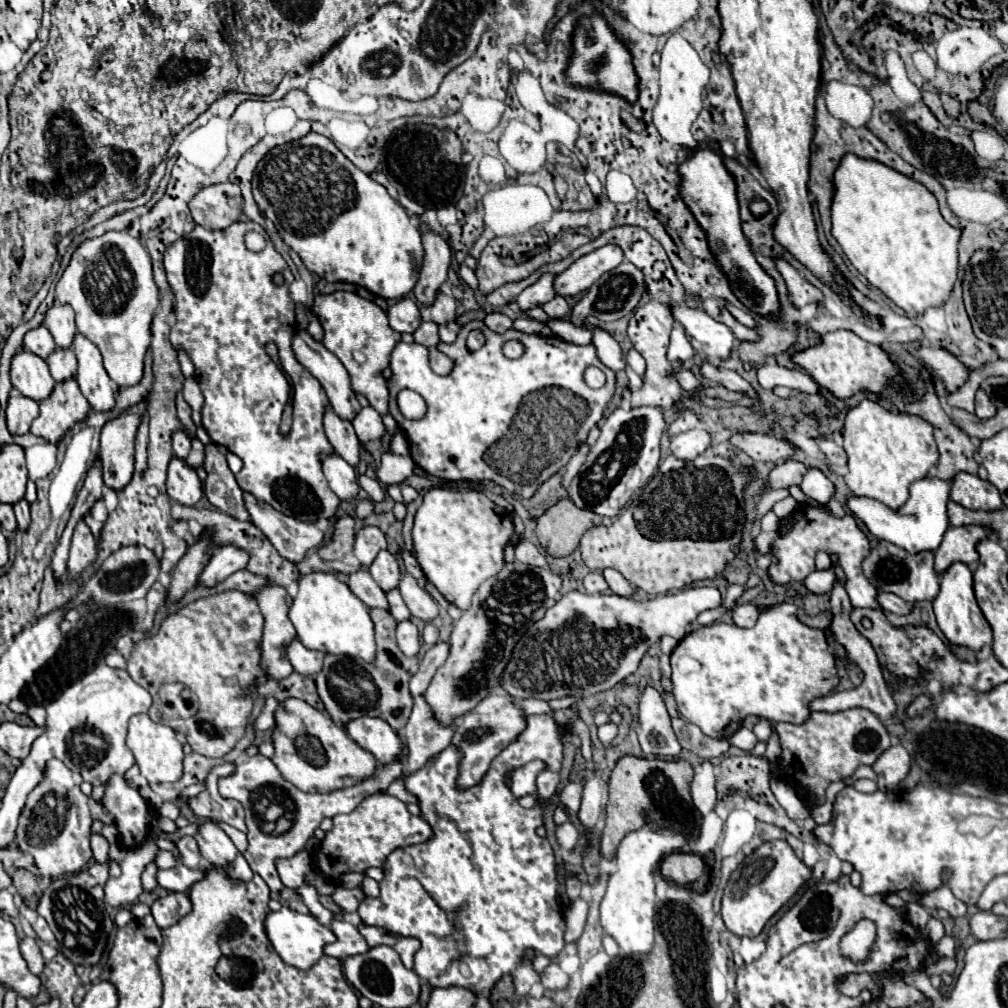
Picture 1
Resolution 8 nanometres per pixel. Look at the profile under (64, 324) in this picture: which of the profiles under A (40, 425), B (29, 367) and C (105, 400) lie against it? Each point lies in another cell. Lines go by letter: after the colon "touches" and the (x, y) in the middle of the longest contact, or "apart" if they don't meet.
A: apart
B: apart
C: touches (73, 340)

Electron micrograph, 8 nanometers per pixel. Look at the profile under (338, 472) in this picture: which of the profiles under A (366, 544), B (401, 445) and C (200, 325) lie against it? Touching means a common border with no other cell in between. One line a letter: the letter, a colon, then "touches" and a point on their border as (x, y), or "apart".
A: apart
B: apart
C: touches (328, 483)

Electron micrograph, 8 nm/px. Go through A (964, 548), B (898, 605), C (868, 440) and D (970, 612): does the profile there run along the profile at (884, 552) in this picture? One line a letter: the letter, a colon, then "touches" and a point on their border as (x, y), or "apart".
A: touches (933, 565)
B: touches (895, 595)
C: apart
D: touches (939, 588)

